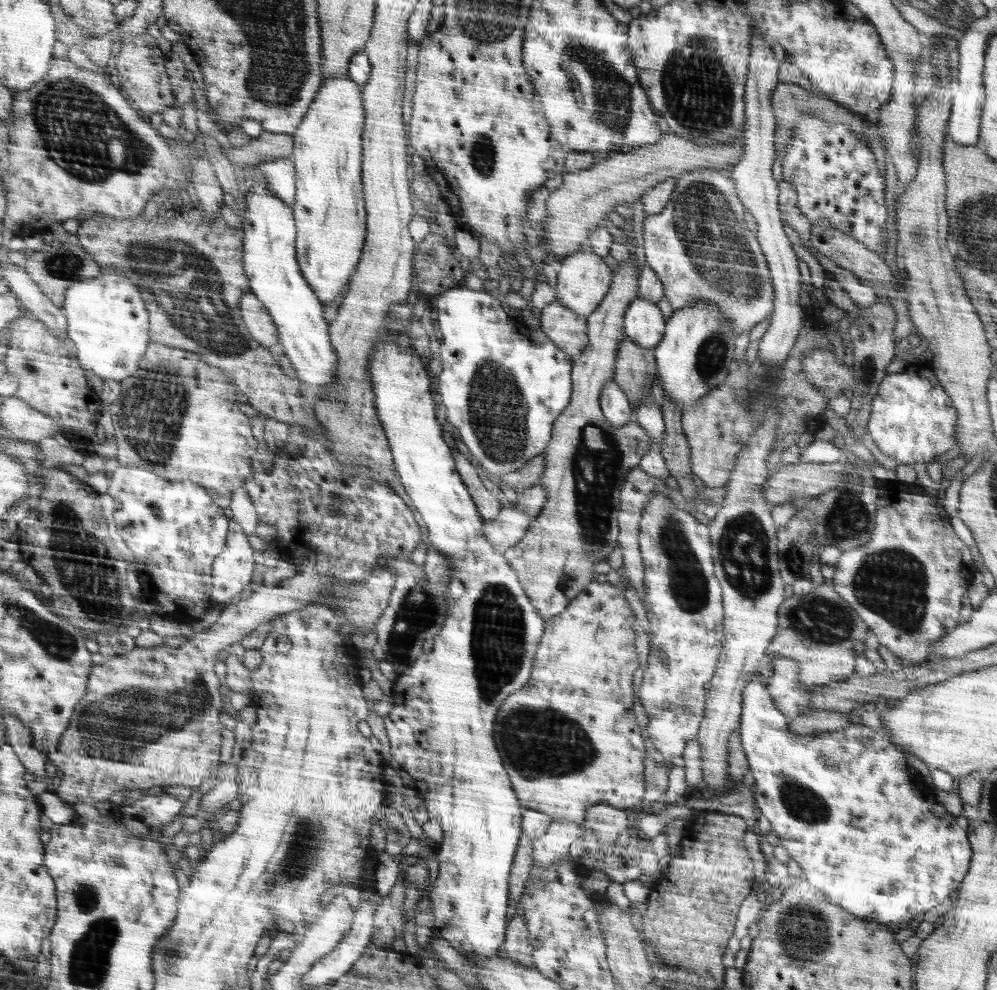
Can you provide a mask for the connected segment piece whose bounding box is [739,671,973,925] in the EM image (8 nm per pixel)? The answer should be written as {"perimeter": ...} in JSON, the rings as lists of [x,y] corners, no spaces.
{"perimeter":[[[758,674],[750,680],[749,686],[745,690],[744,710],[741,712],[741,727],[739,734],[741,736],[742,746],[746,753],[749,770],[750,782],[754,788],[753,797],[759,808],[759,812],[764,814],[770,821],[772,831],[779,838],[779,844],[786,848],[790,859],[794,859],[803,870],[804,877],[813,887],[826,893],[829,900],[834,904],[841,905],[854,916],[873,923],[890,924],[890,922],[909,922],[918,914],[928,912],[930,908],[942,904],[954,890],[961,888],[960,882],[964,882],[966,872],[969,872],[970,856],[973,856],[970,850],[970,842],[966,844],[966,831],[962,828],[956,828],[956,834],[942,834],[944,828],[940,828],[940,820],[934,818],[932,810],[939,810],[938,807],[928,808],[924,800],[924,780],[918,774],[918,770],[906,764],[904,754],[898,750],[898,747],[891,743],[888,738],[880,733],[874,732],[872,728],[863,726],[860,723],[850,725],[848,728],[818,733],[817,735],[800,735],[790,730],[788,718],[774,704],[773,698],[766,692],[766,686],[762,684],[762,678]]]}

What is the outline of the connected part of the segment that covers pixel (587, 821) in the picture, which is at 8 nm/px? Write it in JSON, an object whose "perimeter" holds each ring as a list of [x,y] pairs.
{"perimeter":[[[606,803],[593,804],[588,808],[581,825],[584,830],[591,830],[596,835],[600,842],[600,851],[617,854],[619,848],[614,842],[618,834],[628,828],[626,810],[618,810]]]}

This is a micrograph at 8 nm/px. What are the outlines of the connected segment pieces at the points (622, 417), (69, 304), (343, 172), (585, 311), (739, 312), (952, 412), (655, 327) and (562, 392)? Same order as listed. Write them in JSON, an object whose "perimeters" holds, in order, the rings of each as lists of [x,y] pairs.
{"perimeters":[[[[613,378],[609,380],[609,384],[606,384],[606,388],[601,392],[600,405],[606,420],[617,427],[633,419],[631,402],[621,386],[613,381]]],[[[105,277],[84,280],[84,284],[74,283],[68,290],[66,306],[63,310],[69,320],[69,334],[75,355],[82,366],[106,381],[124,382],[126,378],[132,378],[140,370],[145,354],[153,343],[150,338],[150,312],[136,284],[132,284],[126,278],[122,278],[122,282],[115,281],[114,284],[113,281],[106,281]]],[[[334,75],[321,84],[317,98],[297,130],[291,134],[294,148],[290,157],[295,166],[296,197],[291,206],[296,215],[296,253],[302,276],[325,306],[340,296],[363,255],[364,238],[368,235],[368,214],[362,198],[364,165],[365,107],[362,86],[348,75]]],[[[584,248],[580,252],[567,255],[562,264],[557,265],[556,301],[564,304],[570,312],[587,318],[600,307],[604,294],[609,292],[612,282],[612,270],[608,268],[604,257]]],[[[704,170],[685,172],[676,184],[676,190],[672,192],[672,197],[664,210],[659,214],[647,216],[644,219],[643,224],[643,246],[646,255],[646,265],[648,265],[663,282],[664,296],[668,298],[670,305],[674,312],[676,310],[681,311],[682,308],[692,308],[697,302],[704,302],[704,304],[714,304],[718,308],[718,312],[721,312],[721,317],[728,319],[733,326],[733,333],[735,338],[746,330],[752,329],[755,324],[773,315],[773,301],[774,301],[774,288],[771,272],[768,272],[768,265],[764,260],[764,255],[756,238],[750,236],[750,230],[748,230],[748,224],[744,221],[744,202],[737,196],[736,182],[732,180],[727,174],[719,172],[709,172]]],[[[898,372],[886,375],[871,404],[867,432],[882,454],[894,458],[897,464],[915,462],[928,465],[942,459],[956,444],[957,409],[949,393],[941,385],[918,372]]],[[[638,297],[625,314],[625,336],[645,349],[653,349],[665,333],[665,318],[657,304]]],[[[452,287],[436,298],[436,330],[442,332],[440,350],[442,372],[438,375],[438,394],[442,404],[446,408],[447,421],[453,424],[460,434],[462,442],[468,447],[470,454],[483,467],[486,473],[493,475],[508,475],[520,470],[535,456],[542,455],[549,447],[549,440],[553,436],[553,428],[556,420],[560,418],[562,411],[569,406],[573,394],[572,368],[573,361],[558,345],[554,344],[542,331],[530,330],[525,323],[519,319],[508,316],[501,308],[499,299],[492,298],[487,290],[472,290],[468,287]]]]}

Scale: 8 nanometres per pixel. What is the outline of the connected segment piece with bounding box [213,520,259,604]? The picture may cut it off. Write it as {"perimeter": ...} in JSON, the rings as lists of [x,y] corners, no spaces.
{"perimeter":[[[232,520],[227,544],[213,566],[213,595],[219,604],[229,604],[240,597],[242,590],[250,586],[252,571],[259,561],[237,520]]]}

